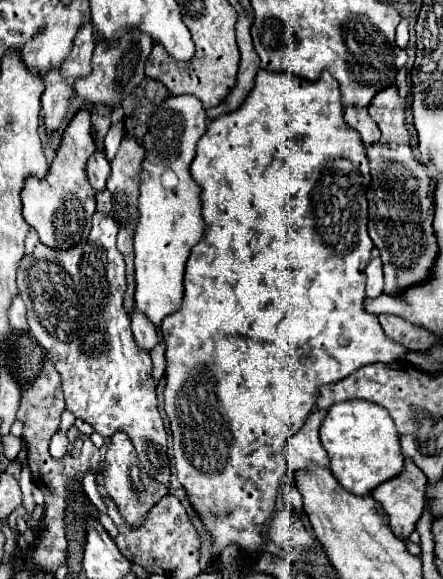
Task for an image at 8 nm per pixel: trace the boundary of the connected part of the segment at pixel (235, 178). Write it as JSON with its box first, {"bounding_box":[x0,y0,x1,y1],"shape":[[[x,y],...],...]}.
{"bounding_box":[162,70,406,558],"shape":[[[260,70],[256,76],[256,86],[250,92],[250,98],[226,116],[208,124],[206,134],[198,142],[196,158],[190,166],[190,174],[194,182],[202,188],[200,202],[202,202],[202,216],[206,222],[206,236],[192,248],[186,274],[184,274],[184,300],[176,314],[170,314],[162,322],[162,336],[166,340],[166,388],[164,388],[164,408],[170,420],[170,430],[174,438],[174,466],[176,478],[186,488],[190,506],[198,514],[204,530],[212,536],[210,558],[218,558],[224,548],[238,546],[240,554],[246,558],[256,558],[262,554],[264,536],[262,530],[266,522],[274,516],[276,510],[276,496],[282,486],[284,474],[290,470],[286,468],[284,446],[288,438],[302,428],[306,416],[312,412],[318,388],[322,384],[334,384],[362,364],[374,362],[394,362],[406,356],[406,348],[390,340],[378,322],[378,316],[364,310],[366,298],[366,266],[372,260],[370,250],[374,248],[368,236],[368,204],[366,204],[366,190],[370,184],[370,170],[366,160],[366,150],[356,130],[352,130],[342,114],[340,106],[340,90],[338,82],[330,76],[330,72],[322,72],[318,82],[306,82],[294,74],[286,72],[266,72]]]}

